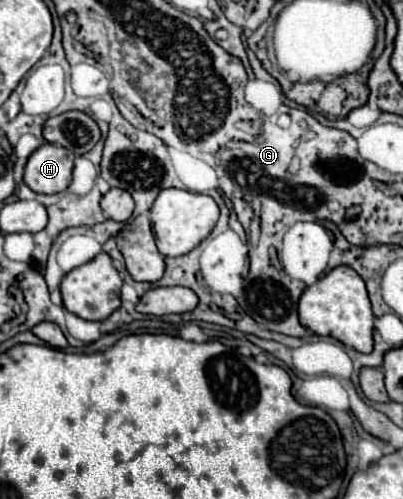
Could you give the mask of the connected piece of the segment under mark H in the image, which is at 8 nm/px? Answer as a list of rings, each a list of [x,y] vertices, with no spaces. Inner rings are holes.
[[[43,143],[25,165],[23,181],[35,193],[55,195],[69,187],[73,171],[73,153],[55,143]]]

